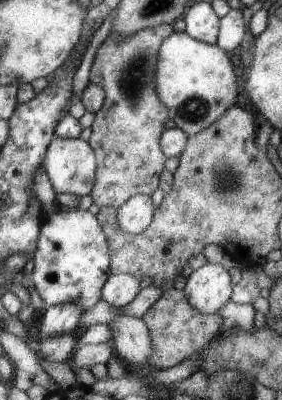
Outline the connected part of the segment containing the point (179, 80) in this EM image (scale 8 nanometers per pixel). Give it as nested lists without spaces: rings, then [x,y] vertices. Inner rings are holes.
[[[174,31],[160,46],[155,87],[160,101],[168,107],[172,125],[188,137],[217,122],[237,97],[237,81],[227,52],[217,45],[199,42],[186,32]]]

